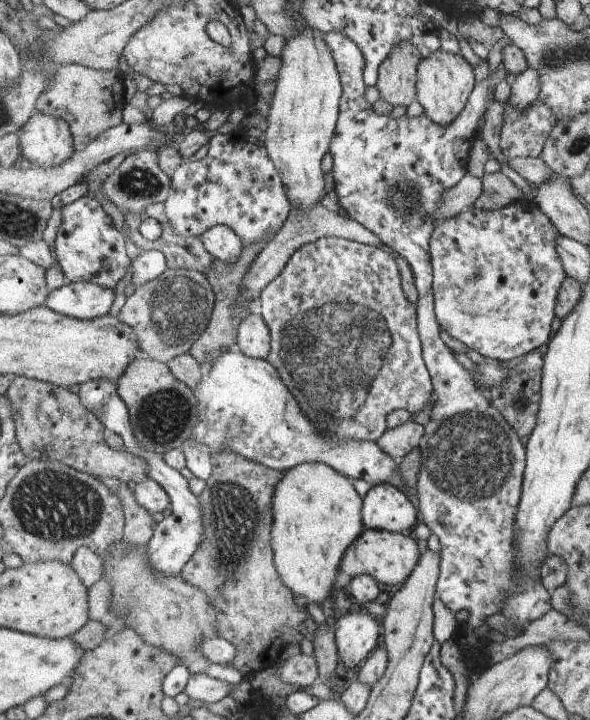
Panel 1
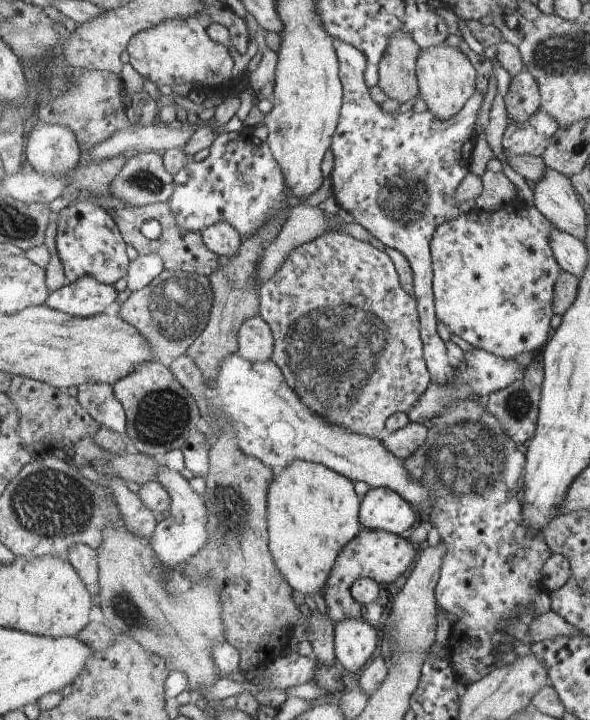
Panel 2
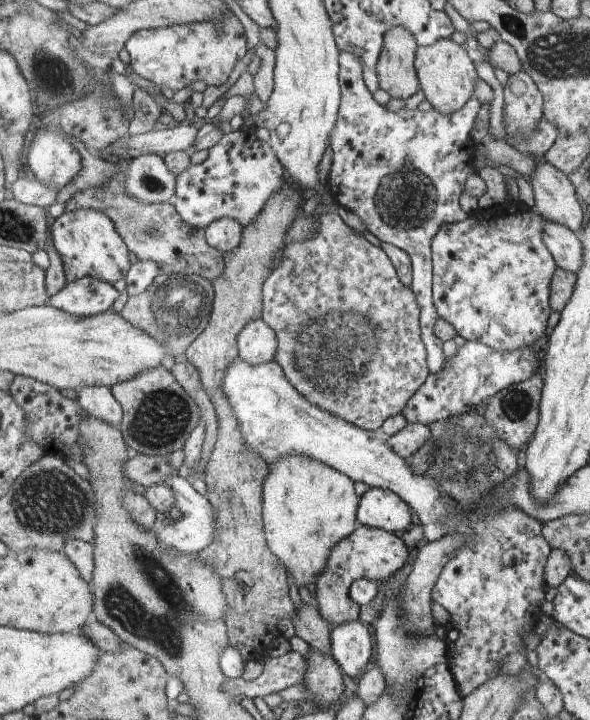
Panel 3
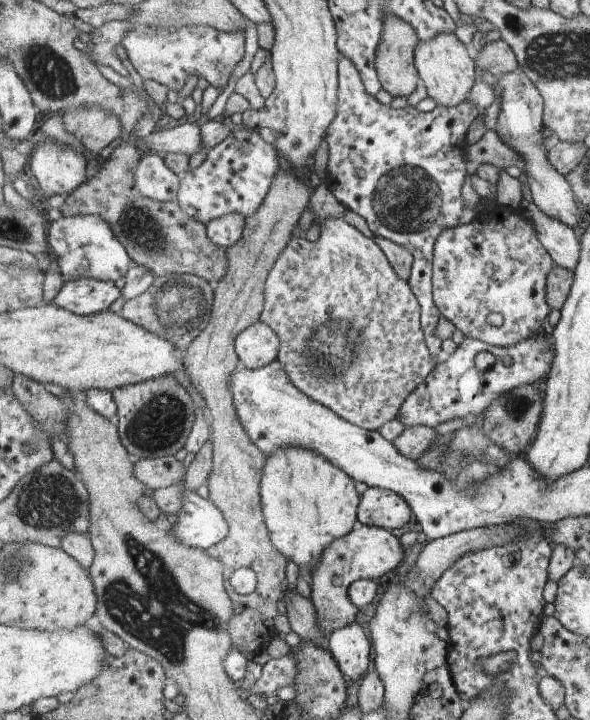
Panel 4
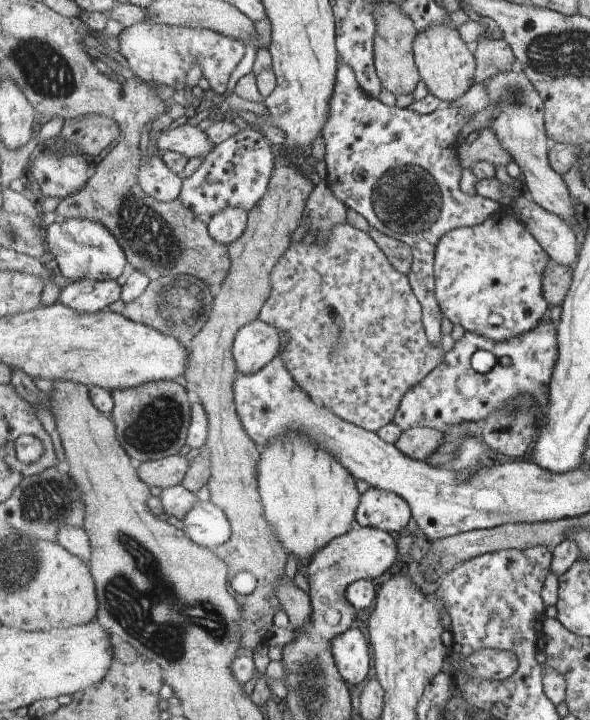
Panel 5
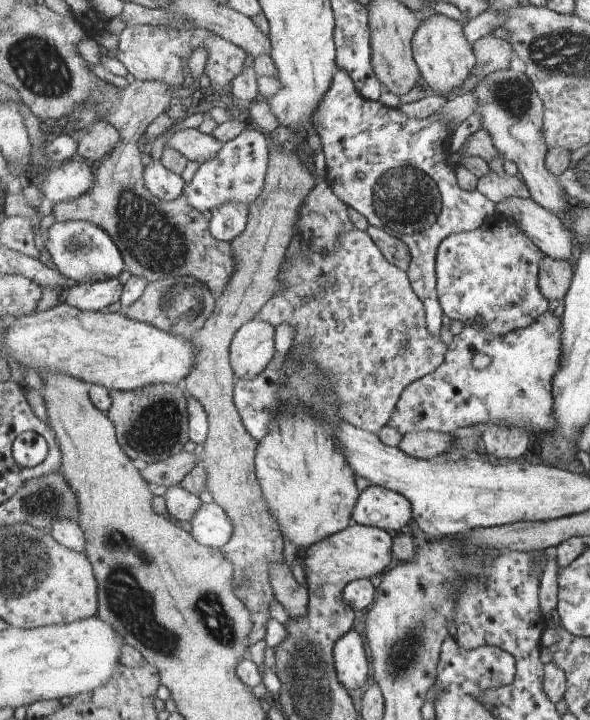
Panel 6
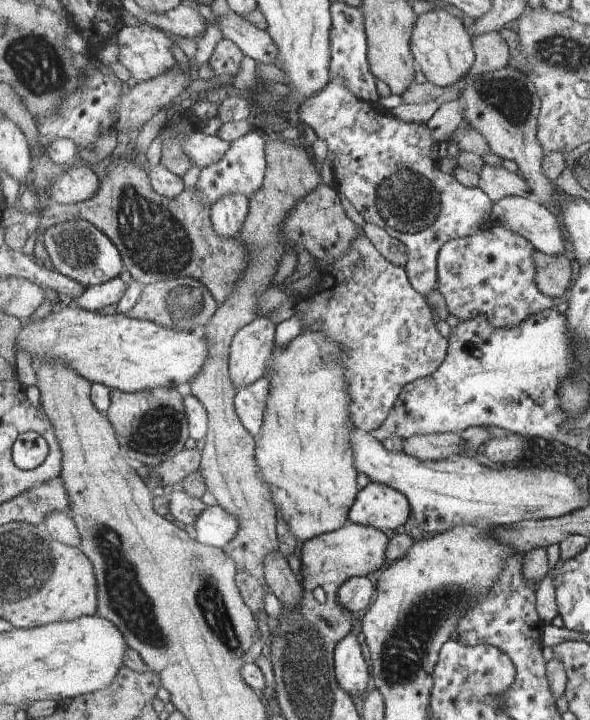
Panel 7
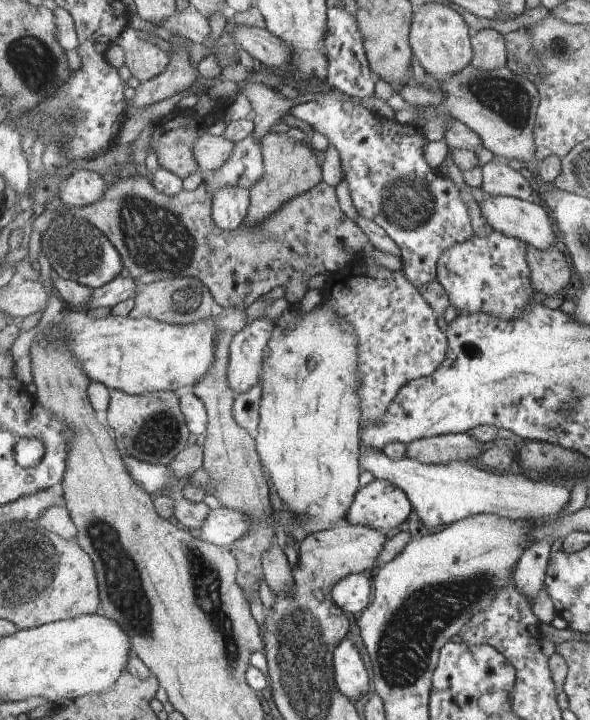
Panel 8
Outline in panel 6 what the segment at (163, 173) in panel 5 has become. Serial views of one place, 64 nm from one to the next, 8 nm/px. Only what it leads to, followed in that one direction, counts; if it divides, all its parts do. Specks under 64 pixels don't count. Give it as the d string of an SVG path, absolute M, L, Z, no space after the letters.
M162 159L152 160L145 167L145 186L151 190L153 196L161 200L172 201L184 193L185 180L175 172L169 170Z

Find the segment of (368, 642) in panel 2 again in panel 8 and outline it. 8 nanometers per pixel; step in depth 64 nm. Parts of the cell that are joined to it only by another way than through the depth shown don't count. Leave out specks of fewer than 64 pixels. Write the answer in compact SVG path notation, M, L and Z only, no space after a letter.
M344 639L334 653L334 673L337 686L349 700L359 700L369 692L371 676L353 640Z

